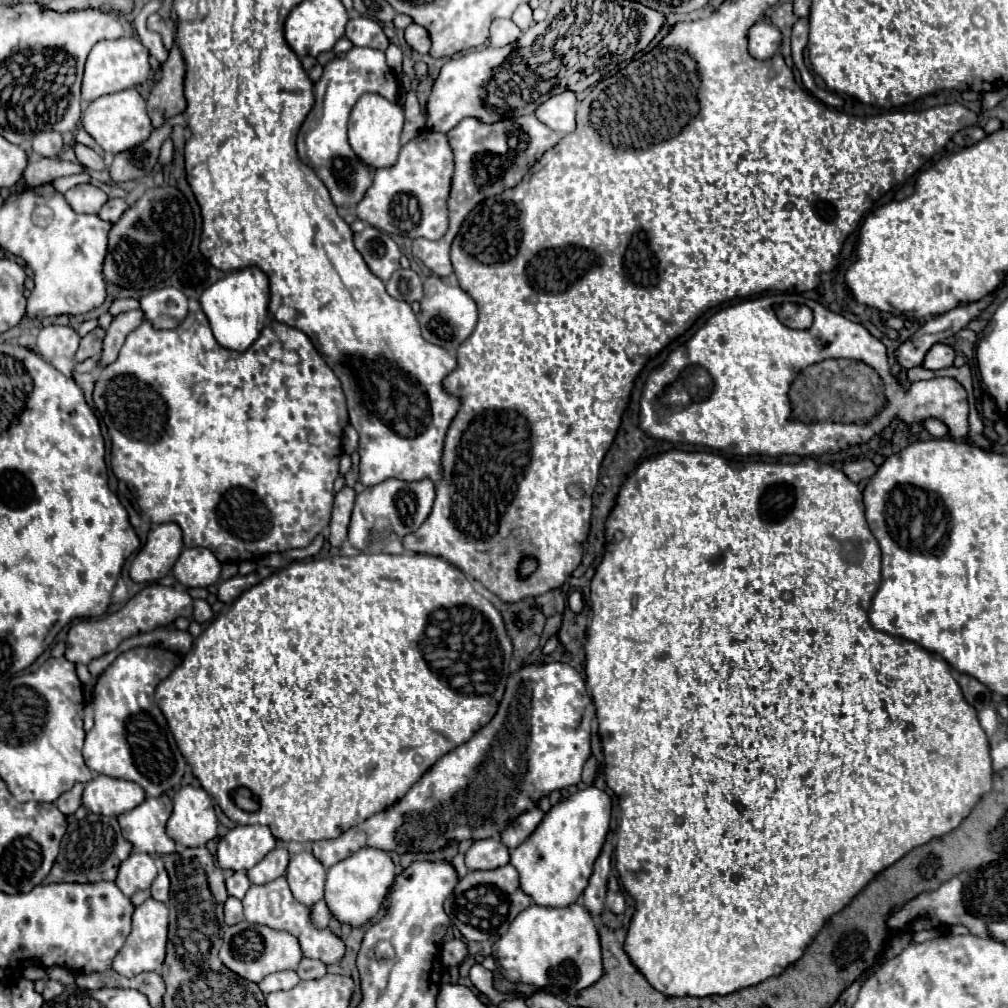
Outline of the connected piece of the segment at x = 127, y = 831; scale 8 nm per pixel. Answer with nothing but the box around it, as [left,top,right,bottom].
[118,796,176,856]

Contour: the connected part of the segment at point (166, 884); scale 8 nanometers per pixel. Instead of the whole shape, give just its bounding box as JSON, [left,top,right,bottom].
[152,870,170,902]

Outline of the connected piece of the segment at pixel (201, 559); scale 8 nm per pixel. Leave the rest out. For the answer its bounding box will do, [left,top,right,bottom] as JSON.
[174,548,220,588]

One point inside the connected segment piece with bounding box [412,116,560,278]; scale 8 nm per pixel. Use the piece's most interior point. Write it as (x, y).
(488, 158)

